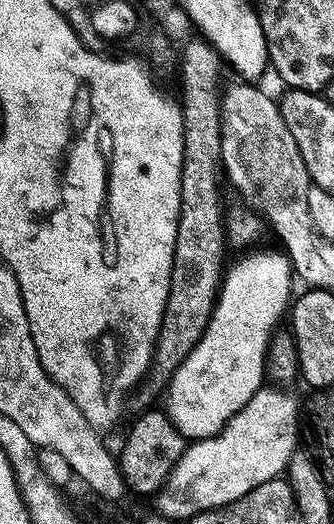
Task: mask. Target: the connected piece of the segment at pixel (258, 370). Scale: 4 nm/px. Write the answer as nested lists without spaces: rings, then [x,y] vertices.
[[[250,250],[239,255],[242,257],[225,269],[222,287],[218,289],[218,298],[214,301],[214,312],[210,315],[208,326],[200,342],[196,342],[192,354],[188,354],[188,358],[178,367],[168,385],[170,421],[191,441],[206,440],[209,436],[217,434],[249,402],[252,394],[256,394],[259,388],[263,387],[266,351],[270,348],[272,333],[279,327],[277,324],[281,322],[282,315],[285,312],[287,315],[292,304],[292,295],[290,296],[292,265],[289,256],[282,250],[254,251],[258,250]]]

